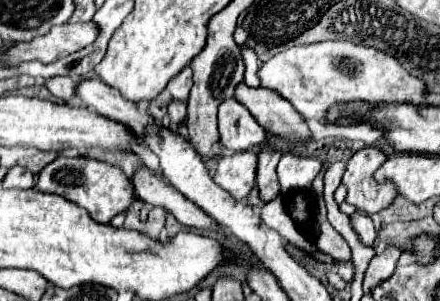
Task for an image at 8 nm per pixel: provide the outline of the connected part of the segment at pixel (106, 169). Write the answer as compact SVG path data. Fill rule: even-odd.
M58 156L40 172L38 184L34 188L48 194L60 194L66 200L86 208L92 220L98 224L108 224L116 214L124 212L134 202L132 182L118 166L98 162L94 158L84 158L84 156L76 156L76 158Z

